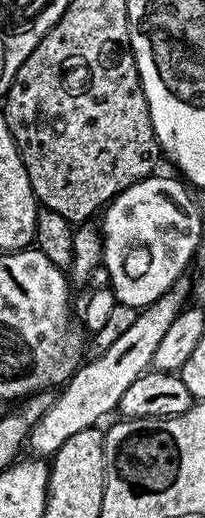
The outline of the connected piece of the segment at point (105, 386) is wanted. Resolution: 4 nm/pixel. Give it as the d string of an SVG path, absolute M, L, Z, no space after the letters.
M180 284L173 286L154 304L143 307L137 313L134 324L130 324L130 329L112 347L106 348L102 356L85 361L85 366L83 363L63 383L61 390L64 391L53 397L51 408L44 413L42 420L38 420L38 424L34 424L32 433L28 435L27 445L32 446L33 455L55 454L58 448L62 448L62 444L66 444L66 440L70 440L70 436L74 436L74 432L82 432L82 428L97 425L101 421L99 418L106 417L111 410L115 411L119 407L126 388L130 388L130 384L134 384L134 380L138 380L138 376L145 374L151 367L158 343L162 336L166 336L170 324L174 324L180 315L185 305L182 287Z

